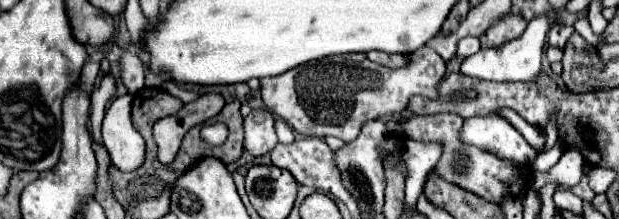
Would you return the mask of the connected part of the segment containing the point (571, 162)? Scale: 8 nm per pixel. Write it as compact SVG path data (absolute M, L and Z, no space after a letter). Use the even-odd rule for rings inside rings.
M569 148L561 160L547 172L533 172L533 188L539 190L543 184L547 182L559 182L563 188L571 188L575 184L579 184L583 172L585 160L581 156L581 150L579 148Z

